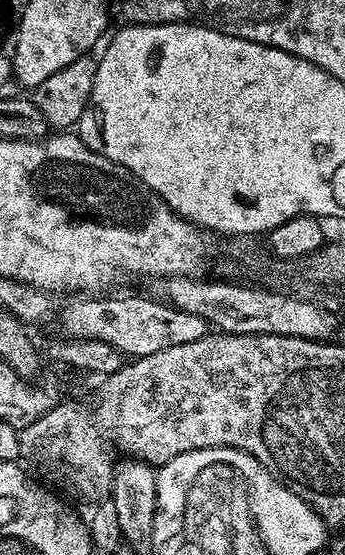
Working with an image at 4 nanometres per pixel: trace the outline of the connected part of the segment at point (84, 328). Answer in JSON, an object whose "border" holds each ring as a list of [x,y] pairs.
{"border":[[[91,295],[87,301],[73,301],[61,313],[61,329],[60,331],[66,338],[77,338],[79,340],[102,340],[103,343],[110,344],[111,347],[117,348],[126,358],[136,359],[146,357],[147,355],[155,355],[155,351],[167,351],[167,347],[179,347],[183,343],[195,343],[195,339],[203,339],[205,334],[210,332],[210,325],[203,319],[199,319],[199,315],[191,315],[191,311],[183,311],[175,309],[172,305],[160,300],[154,299],[152,296],[146,297],[101,297],[105,295]]]}

